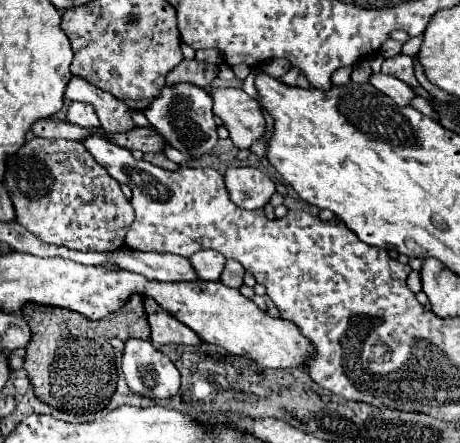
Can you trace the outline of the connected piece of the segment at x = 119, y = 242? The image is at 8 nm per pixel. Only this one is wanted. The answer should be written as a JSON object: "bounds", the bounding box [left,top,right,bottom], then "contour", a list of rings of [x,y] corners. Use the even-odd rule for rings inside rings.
{"bounds":[5,138,135,252],"contour":[[[31,138],[27,144],[9,158],[5,172],[5,188],[13,200],[17,222],[47,244],[65,246],[79,252],[111,252],[125,244],[125,234],[135,220],[131,202],[121,192],[117,180],[95,162],[95,158],[75,140],[45,140]]]}

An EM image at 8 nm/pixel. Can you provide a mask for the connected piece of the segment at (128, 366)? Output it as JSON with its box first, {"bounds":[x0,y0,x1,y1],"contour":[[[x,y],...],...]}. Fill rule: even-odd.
{"bounds":[123,340,181,398],"contour":[[[127,340],[123,372],[133,394],[143,398],[171,398],[179,392],[181,374],[175,364],[145,340]]]}

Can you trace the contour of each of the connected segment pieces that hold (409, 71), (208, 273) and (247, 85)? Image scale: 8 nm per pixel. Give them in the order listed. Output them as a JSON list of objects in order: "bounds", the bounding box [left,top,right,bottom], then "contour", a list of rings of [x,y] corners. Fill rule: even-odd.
[{"bounds":[381,54,417,86],"contour":[[[399,54],[399,56],[393,56],[393,58],[385,58],[385,62],[381,66],[381,72],[383,74],[389,74],[389,76],[395,76],[395,78],[399,78],[403,82],[409,82],[411,86],[417,86],[415,74],[413,74],[413,66],[413,56]]]},{"bounds":[189,250,225,280],"contour":[[[199,250],[189,260],[201,280],[219,280],[225,266],[225,256],[213,250]]]},{"bounds":[242,67,259,100],"contour":[[[252,67],[250,74],[243,81],[243,85],[242,85],[242,89],[255,100],[259,98],[259,95],[256,92],[256,88],[254,87],[254,81],[257,71],[258,71],[258,67]]]}]

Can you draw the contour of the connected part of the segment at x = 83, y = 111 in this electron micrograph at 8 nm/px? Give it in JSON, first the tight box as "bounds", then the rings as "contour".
{"bounds":[67,102,99,128],"contour":[[[73,102],[67,110],[67,120],[75,126],[83,126],[83,128],[99,128],[99,120],[95,116],[95,110],[89,104],[81,104],[81,102]]]}

